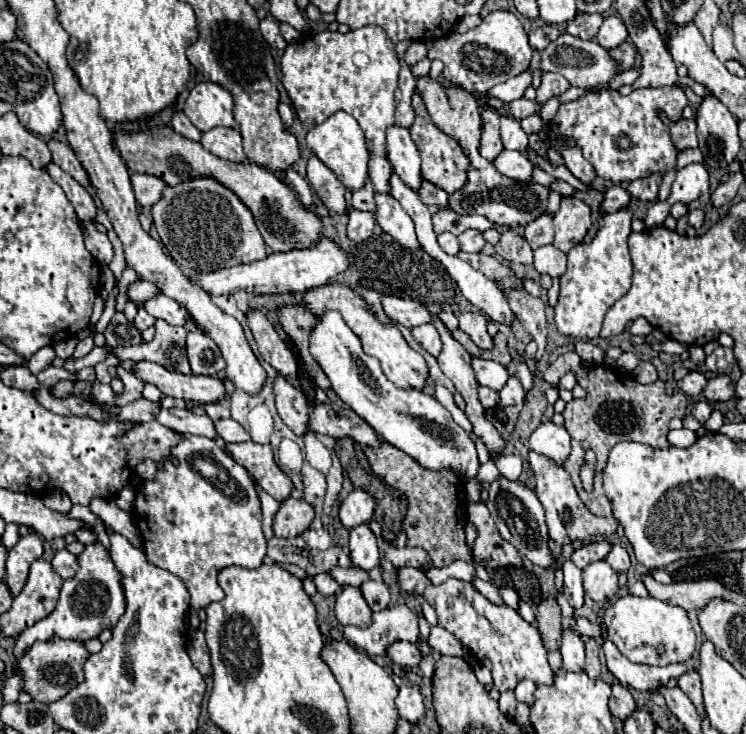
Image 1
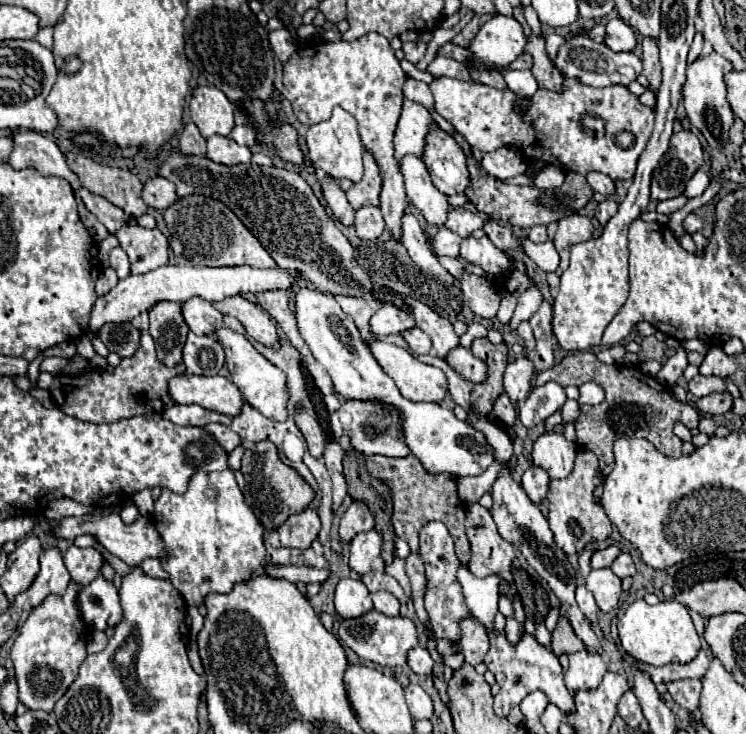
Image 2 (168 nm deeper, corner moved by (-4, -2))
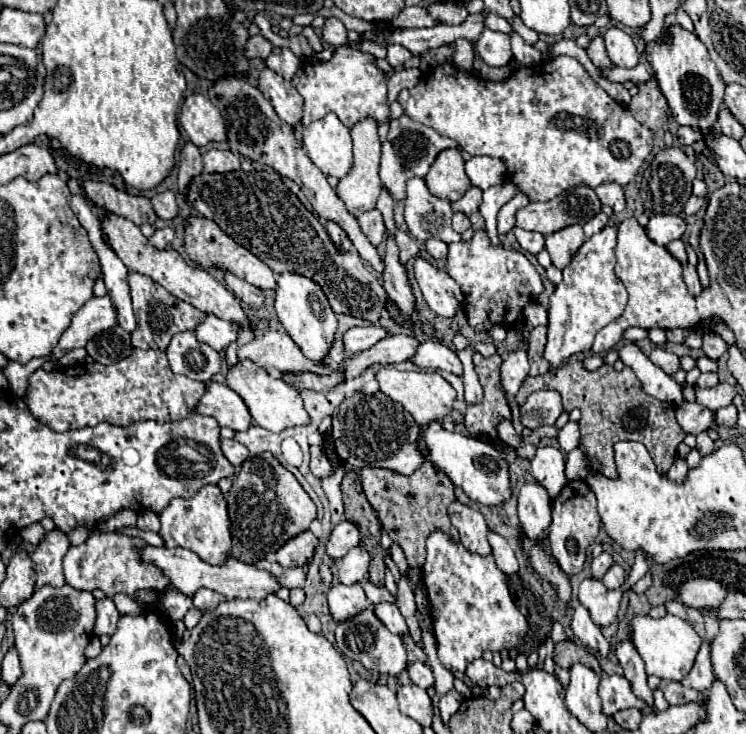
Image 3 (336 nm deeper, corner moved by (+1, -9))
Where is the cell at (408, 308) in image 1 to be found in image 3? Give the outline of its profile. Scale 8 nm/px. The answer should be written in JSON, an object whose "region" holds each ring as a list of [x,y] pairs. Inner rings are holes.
{"region":[[[379,325],[353,327],[353,329],[345,331],[343,347],[345,347],[345,353],[355,355],[359,351],[367,351],[369,347],[373,347],[383,337],[387,337],[387,331],[383,327],[379,327]]]}

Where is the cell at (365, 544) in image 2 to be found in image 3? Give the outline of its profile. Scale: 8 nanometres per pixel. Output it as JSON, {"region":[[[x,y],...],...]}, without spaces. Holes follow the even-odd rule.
{"region":[[[353,547],[343,559],[337,561],[337,567],[339,567],[339,581],[343,585],[361,583],[367,579],[369,553],[365,551],[365,547]]]}

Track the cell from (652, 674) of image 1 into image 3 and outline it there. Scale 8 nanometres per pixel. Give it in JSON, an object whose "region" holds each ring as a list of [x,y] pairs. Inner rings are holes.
{"region":[[[705,639],[703,645],[701,645],[701,649],[699,649],[699,655],[695,659],[695,667],[691,669],[691,673],[687,675],[687,679],[681,681],[683,685],[697,689],[699,693],[709,691],[711,685],[713,685],[713,681],[715,681],[715,673],[713,673],[709,651],[711,651],[711,641]]]}

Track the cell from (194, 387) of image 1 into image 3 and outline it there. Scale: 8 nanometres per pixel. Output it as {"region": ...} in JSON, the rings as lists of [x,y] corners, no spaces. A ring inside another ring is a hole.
{"region":[[[209,383],[203,399],[197,405],[197,413],[215,417],[221,427],[233,431],[247,431],[253,423],[251,413],[243,399],[225,383]]]}

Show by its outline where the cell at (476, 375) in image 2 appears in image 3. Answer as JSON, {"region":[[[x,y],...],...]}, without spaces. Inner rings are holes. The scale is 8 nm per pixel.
{"region":[[[431,339],[421,341],[415,355],[409,361],[423,369],[431,367],[431,369],[441,369],[441,371],[451,371],[455,375],[463,373],[457,353],[449,349],[447,345],[443,345],[441,341],[431,341]]]}

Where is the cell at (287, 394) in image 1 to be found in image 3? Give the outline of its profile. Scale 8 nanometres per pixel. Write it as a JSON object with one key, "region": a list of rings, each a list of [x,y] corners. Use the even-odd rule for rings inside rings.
{"region":[[[317,445],[311,447],[311,473],[313,473],[317,479],[329,477],[329,475],[333,473],[331,463],[329,463],[327,457],[321,453],[321,447],[317,447]]]}

